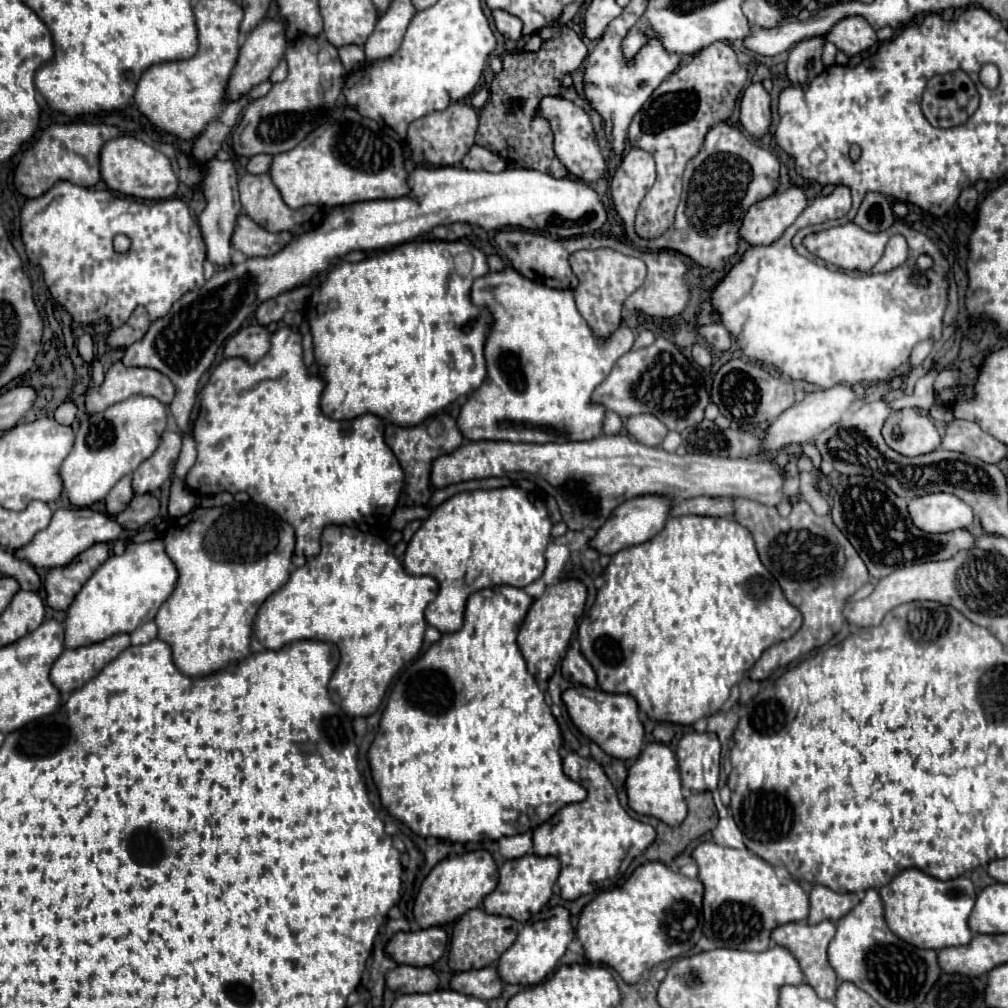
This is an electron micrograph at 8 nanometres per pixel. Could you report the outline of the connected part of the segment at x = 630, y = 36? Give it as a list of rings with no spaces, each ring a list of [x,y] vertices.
[[[639,25],[633,27],[633,29],[627,33],[627,37],[625,37],[623,43],[621,43],[621,53],[623,53],[625,61],[633,61],[633,59],[635,59],[635,55],[639,53],[639,49],[641,49],[643,43],[645,43],[645,33],[647,33],[647,31],[639,31]]]

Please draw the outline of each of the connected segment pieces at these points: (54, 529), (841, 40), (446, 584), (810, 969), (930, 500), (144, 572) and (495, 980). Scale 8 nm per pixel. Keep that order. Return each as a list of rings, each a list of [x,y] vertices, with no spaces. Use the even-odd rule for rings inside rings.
[[[71,507],[57,509],[53,513],[49,527],[45,531],[39,531],[27,545],[13,551],[13,555],[37,569],[53,569],[71,563],[81,551],[85,551],[85,547],[91,547],[93,543],[111,543],[121,535],[123,535],[123,527],[105,513],[93,509],[71,509]]]
[[[863,17],[843,19],[825,37],[847,57],[859,55],[877,43],[877,35],[875,35],[873,27]]]
[[[519,487],[463,491],[441,503],[413,535],[403,559],[409,575],[429,575],[441,585],[435,601],[425,609],[427,623],[441,633],[459,631],[469,593],[495,585],[521,589],[539,579],[545,571],[545,547],[551,539],[551,527],[543,503],[537,503]],[[473,493],[487,493],[487,497],[473,499]]]
[[[799,921],[799,923],[781,925],[781,927],[773,929],[773,933],[771,933],[771,939],[777,945],[787,947],[795,955],[807,983],[815,989],[815,993],[821,999],[833,999],[833,995],[837,991],[837,977],[835,977],[835,971],[829,967],[829,961],[827,961],[827,947],[829,947],[829,941],[833,939],[833,931],[835,931],[833,921],[821,921],[819,925],[807,925],[805,921]]]
[[[929,493],[909,501],[913,523],[925,533],[947,533],[967,529],[973,523],[973,509],[949,493]]]
[[[161,539],[131,543],[123,555],[111,555],[77,593],[65,617],[65,647],[77,649],[105,641],[117,633],[133,633],[139,625],[153,621],[157,609],[171,595],[175,583],[177,583],[177,569],[173,567],[173,561],[165,555],[165,545]]]
[[[483,967],[477,971],[455,973],[451,979],[451,989],[463,995],[473,995],[481,1001],[491,1001],[501,995],[503,983],[495,967]]]

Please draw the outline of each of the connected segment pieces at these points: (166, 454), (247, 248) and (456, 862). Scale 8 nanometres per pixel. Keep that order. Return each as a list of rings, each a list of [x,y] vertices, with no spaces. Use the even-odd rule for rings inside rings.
[[[165,431],[157,451],[145,459],[131,475],[131,485],[137,495],[149,491],[159,491],[163,483],[173,475],[173,465],[181,451],[181,435],[175,431]]]
[[[245,213],[237,215],[235,231],[231,237],[233,249],[245,253],[247,257],[273,255],[293,239],[291,233],[269,233],[257,223],[253,223]]]
[[[483,849],[439,861],[421,883],[421,889],[413,907],[415,921],[419,923],[419,927],[435,927],[435,925],[453,923],[465,911],[475,909],[483,901],[483,897],[489,895],[497,887],[497,879],[499,879],[497,865],[491,853]]]

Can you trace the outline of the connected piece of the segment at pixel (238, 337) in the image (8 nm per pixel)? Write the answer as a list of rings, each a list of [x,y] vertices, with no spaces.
[[[249,325],[239,329],[225,345],[225,357],[241,357],[255,365],[265,351],[269,351],[269,331],[263,325]]]

